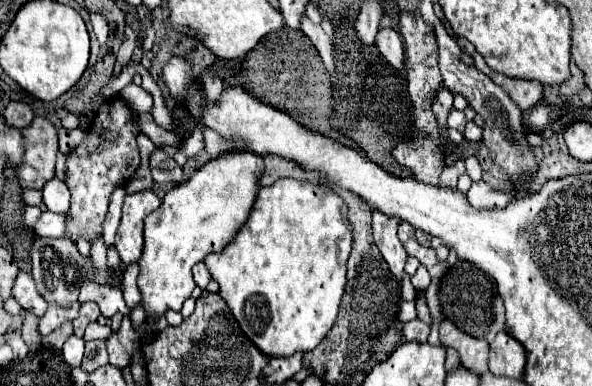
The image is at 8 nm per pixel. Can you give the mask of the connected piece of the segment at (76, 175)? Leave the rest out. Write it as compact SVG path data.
M113 97L97 111L89 135L73 149L65 163L65 183L71 191L71 209L67 213L67 237L77 241L79 235L93 241L101 233L101 225L109 207L109 197L115 187L125 185L139 165L137 133L141 131L133 111L121 97Z

